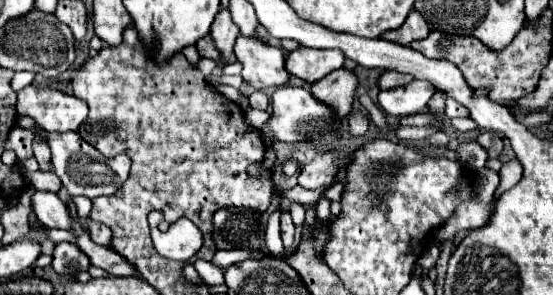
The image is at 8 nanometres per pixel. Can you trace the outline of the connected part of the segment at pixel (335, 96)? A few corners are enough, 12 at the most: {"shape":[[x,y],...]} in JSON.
{"shape":[[334,70],[310,86],[342,120],[356,98],[354,72]]}

